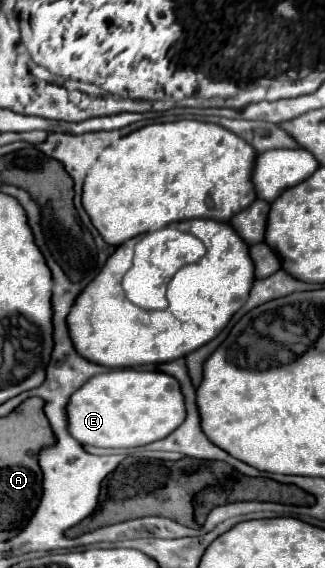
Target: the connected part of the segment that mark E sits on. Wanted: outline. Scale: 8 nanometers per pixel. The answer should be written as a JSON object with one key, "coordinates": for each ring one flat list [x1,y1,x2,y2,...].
{"coordinates":[[117,369,95,375,73,393,69,407,69,433,81,445,129,449,159,441,185,421,185,399,175,377,163,371]]}

